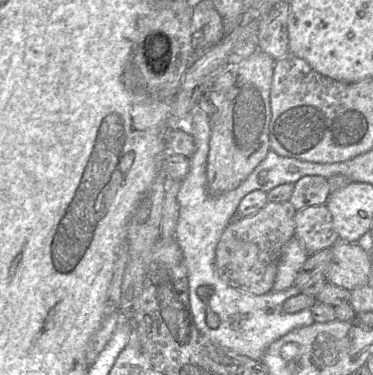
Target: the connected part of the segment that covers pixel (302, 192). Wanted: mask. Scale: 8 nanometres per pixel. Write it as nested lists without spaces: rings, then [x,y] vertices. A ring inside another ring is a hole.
[[[304,176],[294,184],[289,202],[296,211],[306,207],[325,205],[330,195],[326,178],[322,176]]]

